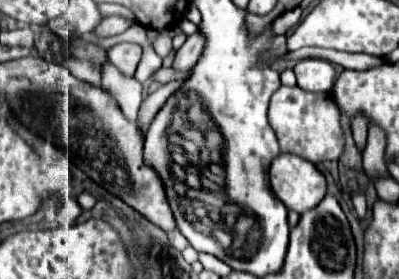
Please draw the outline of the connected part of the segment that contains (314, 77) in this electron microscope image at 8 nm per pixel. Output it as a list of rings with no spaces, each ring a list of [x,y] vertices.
[[[301,59],[293,71],[297,85],[305,91],[329,91],[335,79],[333,63],[325,59]]]

